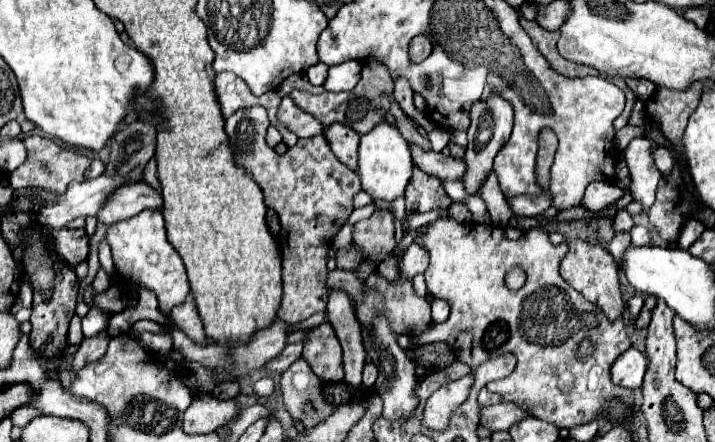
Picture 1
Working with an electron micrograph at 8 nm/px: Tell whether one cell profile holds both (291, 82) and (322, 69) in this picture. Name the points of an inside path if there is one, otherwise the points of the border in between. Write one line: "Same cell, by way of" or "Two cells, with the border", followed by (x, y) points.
Two cells, with the border (305, 73), (308, 77), (308, 80), (310, 81), (310, 84), (313, 84), (314, 86), (323, 86)

